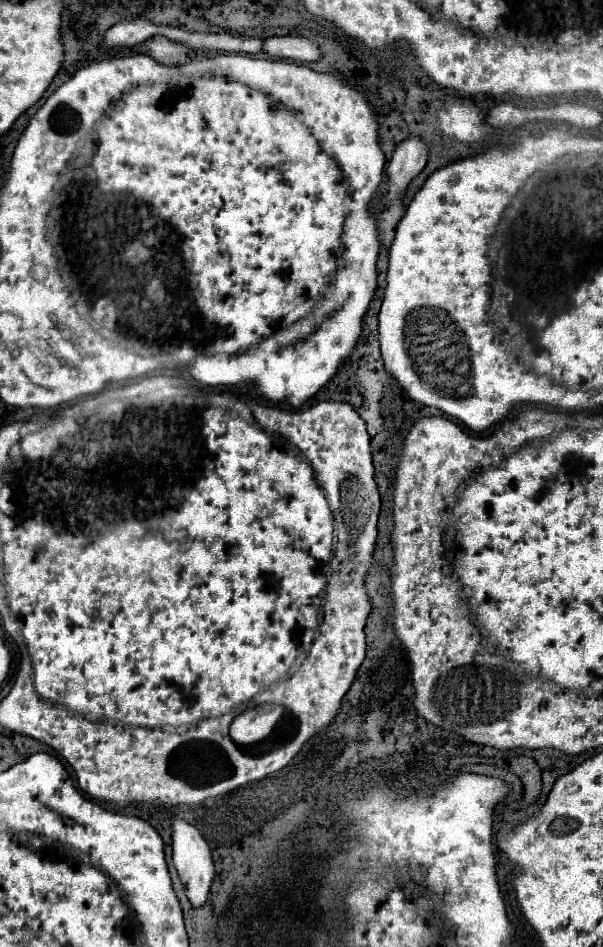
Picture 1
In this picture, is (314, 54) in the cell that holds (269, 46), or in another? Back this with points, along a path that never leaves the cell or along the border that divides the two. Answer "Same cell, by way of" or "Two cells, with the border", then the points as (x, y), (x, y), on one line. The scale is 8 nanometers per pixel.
Same cell, by way of (292, 49)

